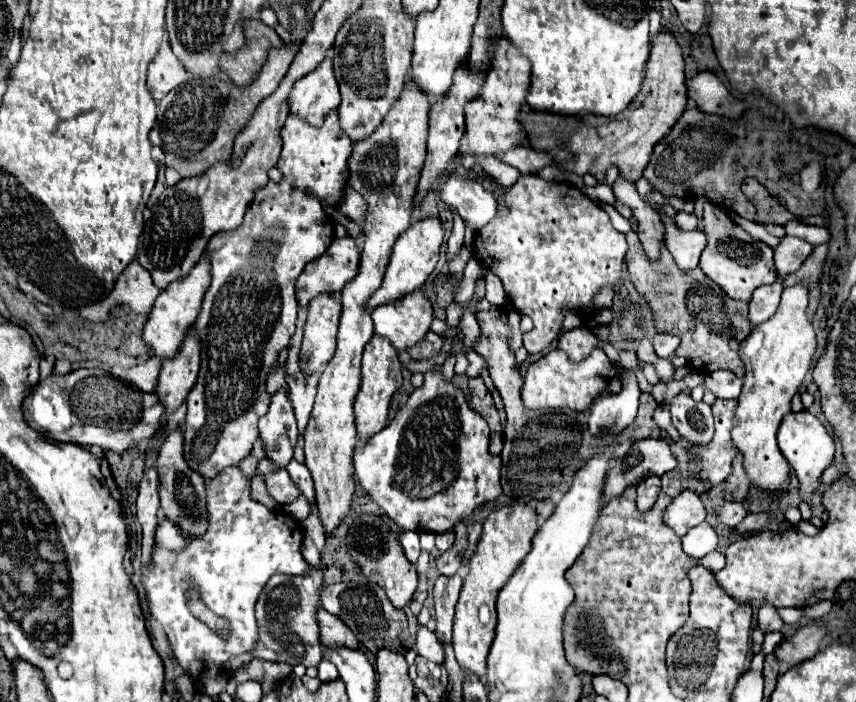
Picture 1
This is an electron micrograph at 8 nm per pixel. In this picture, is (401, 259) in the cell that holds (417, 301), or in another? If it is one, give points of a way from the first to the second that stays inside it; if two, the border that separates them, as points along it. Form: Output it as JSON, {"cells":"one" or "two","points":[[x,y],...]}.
{"cells":"two","points":[[371,315],[375,312],[375,309],[382,307],[382,304],[397,303],[397,301],[400,301],[406,294],[411,294],[412,292],[424,288]]}

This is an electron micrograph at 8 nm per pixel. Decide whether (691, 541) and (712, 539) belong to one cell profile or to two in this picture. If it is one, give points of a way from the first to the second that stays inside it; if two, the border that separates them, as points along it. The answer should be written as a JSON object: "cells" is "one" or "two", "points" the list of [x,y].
{"cells":"one","points":[[702,543]]}

